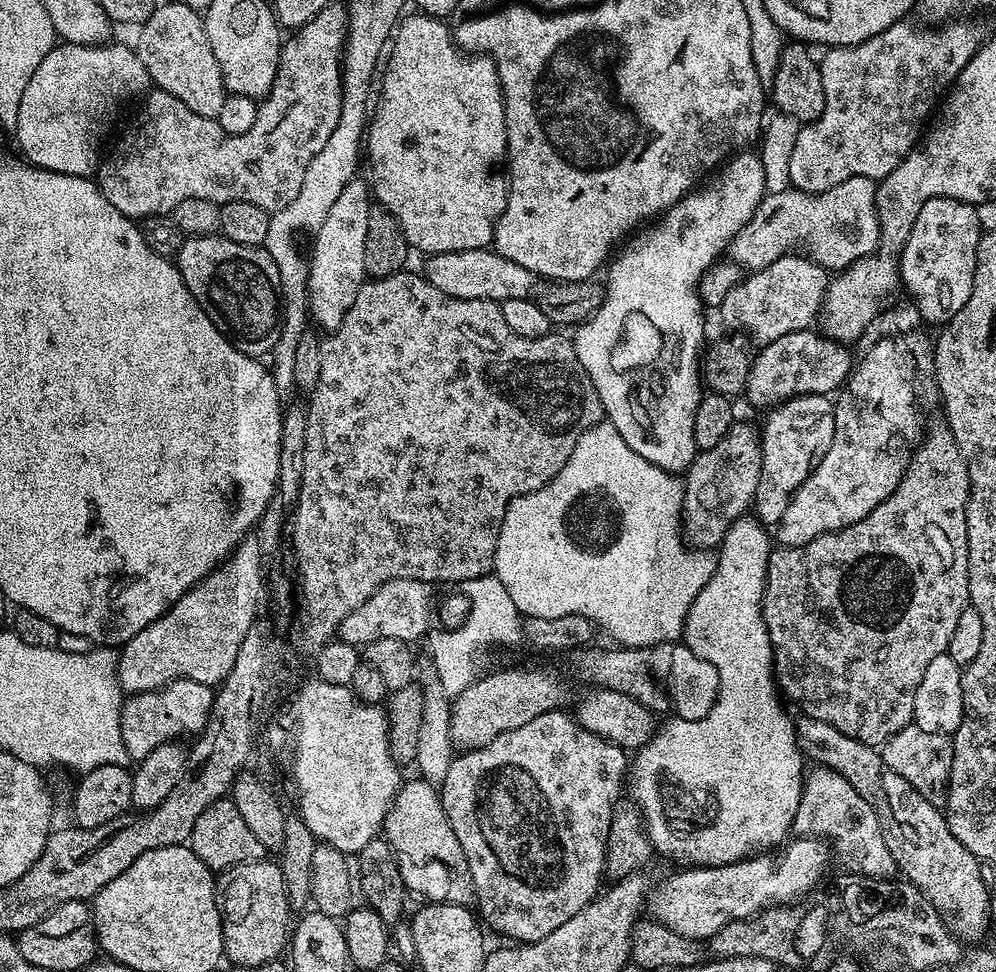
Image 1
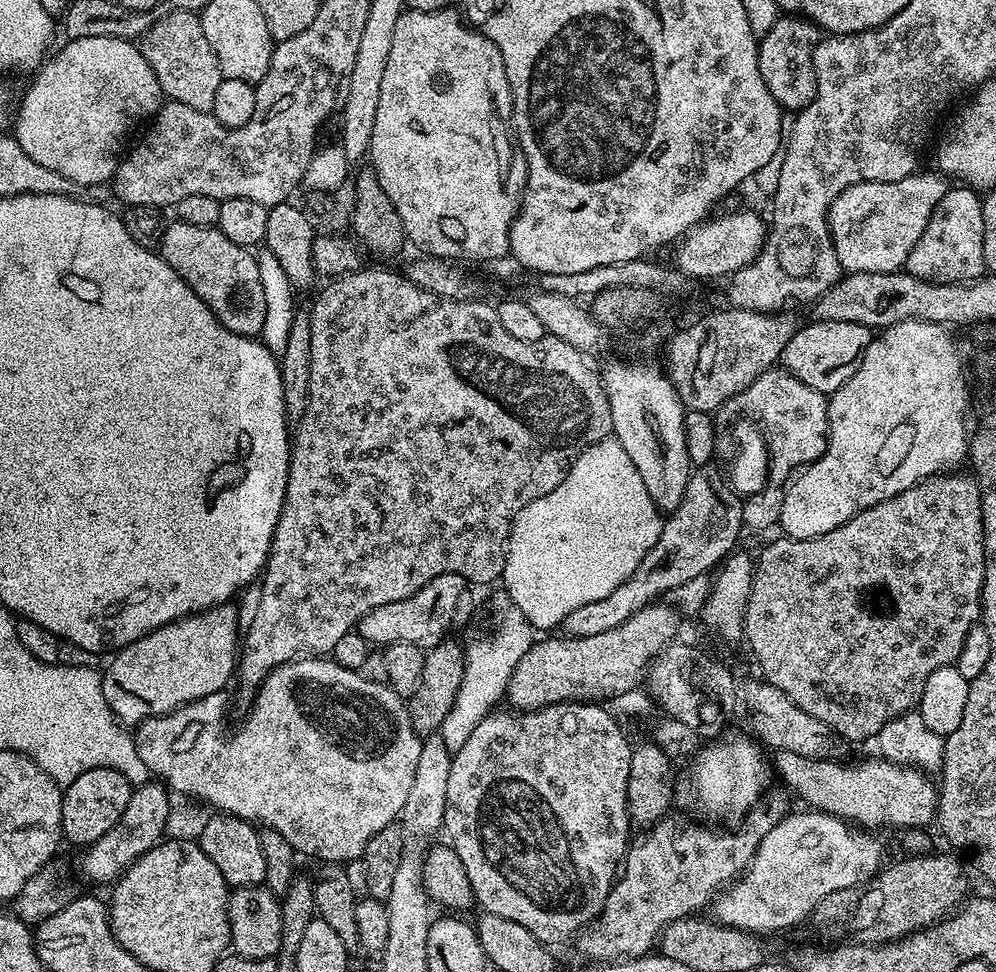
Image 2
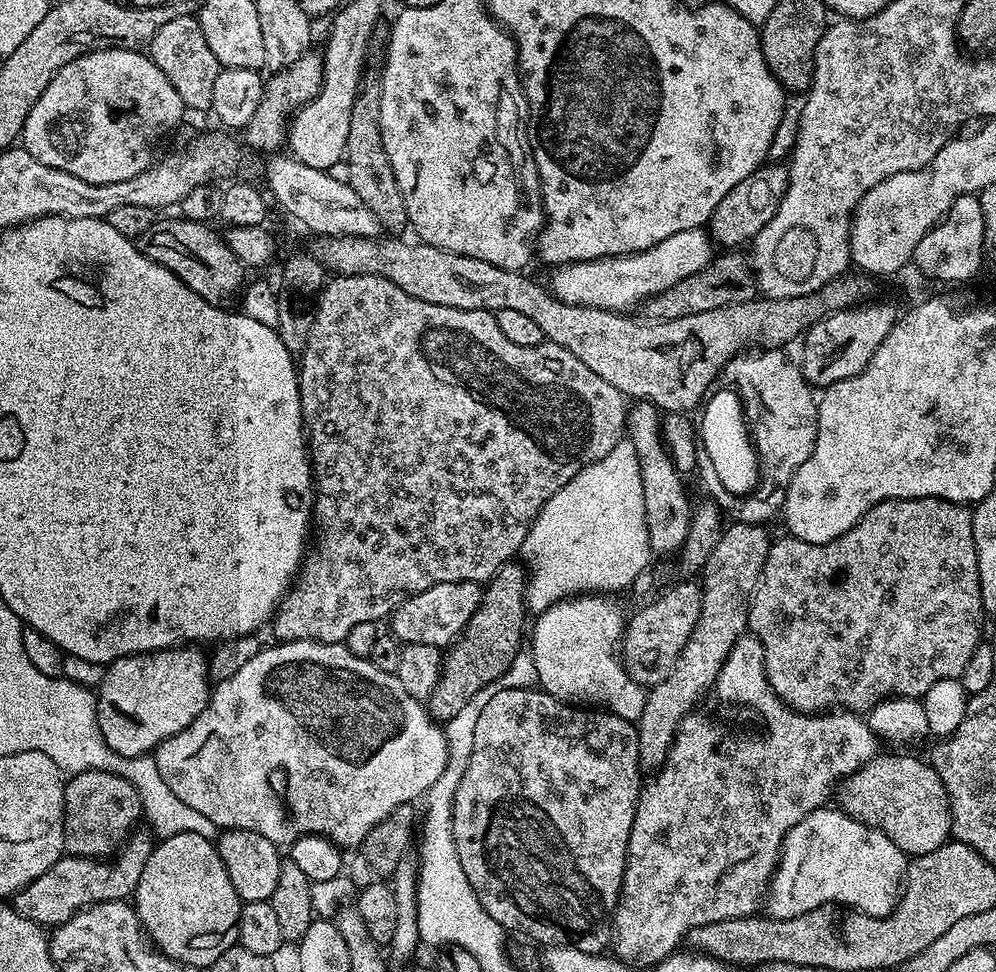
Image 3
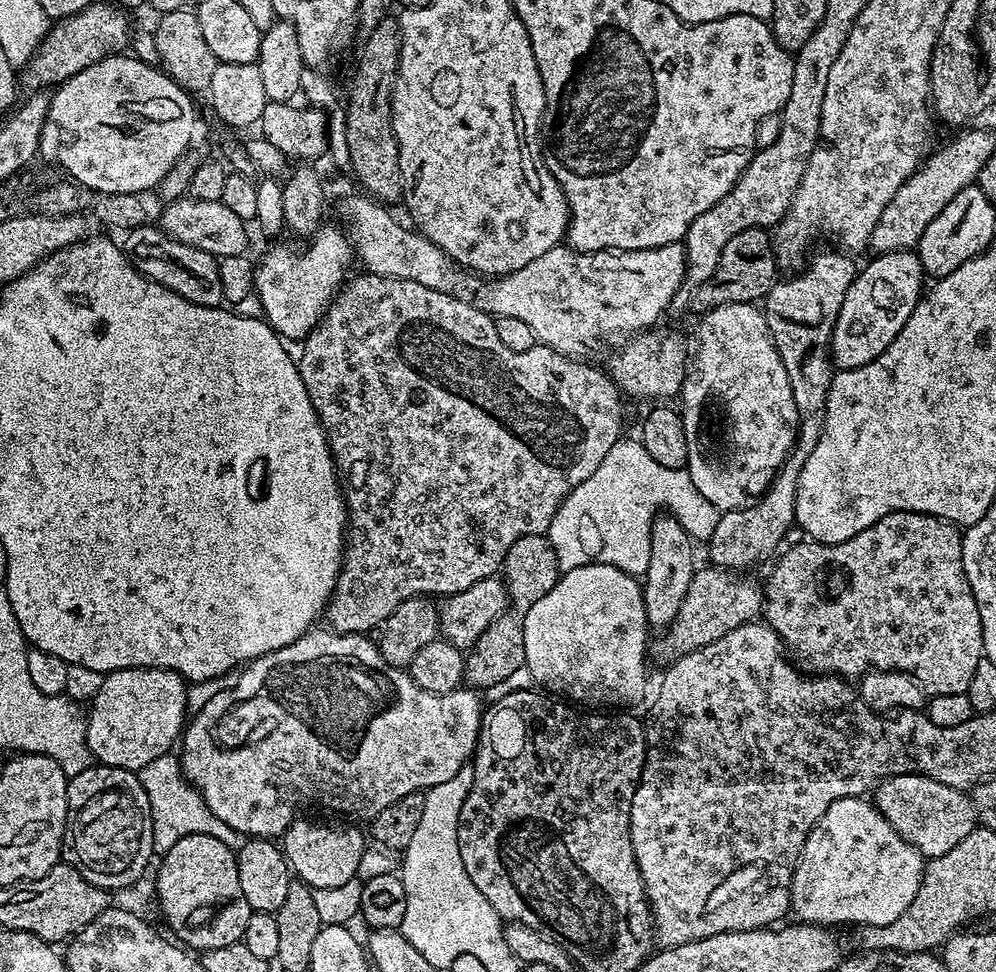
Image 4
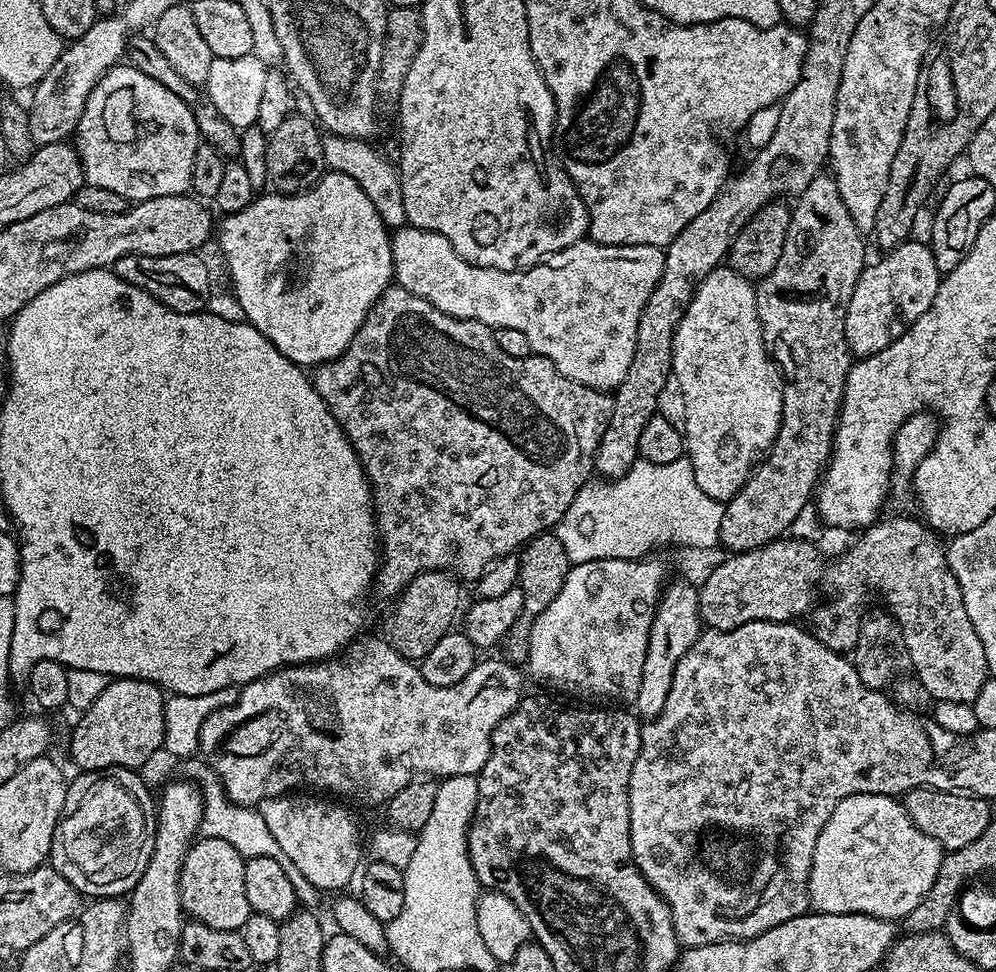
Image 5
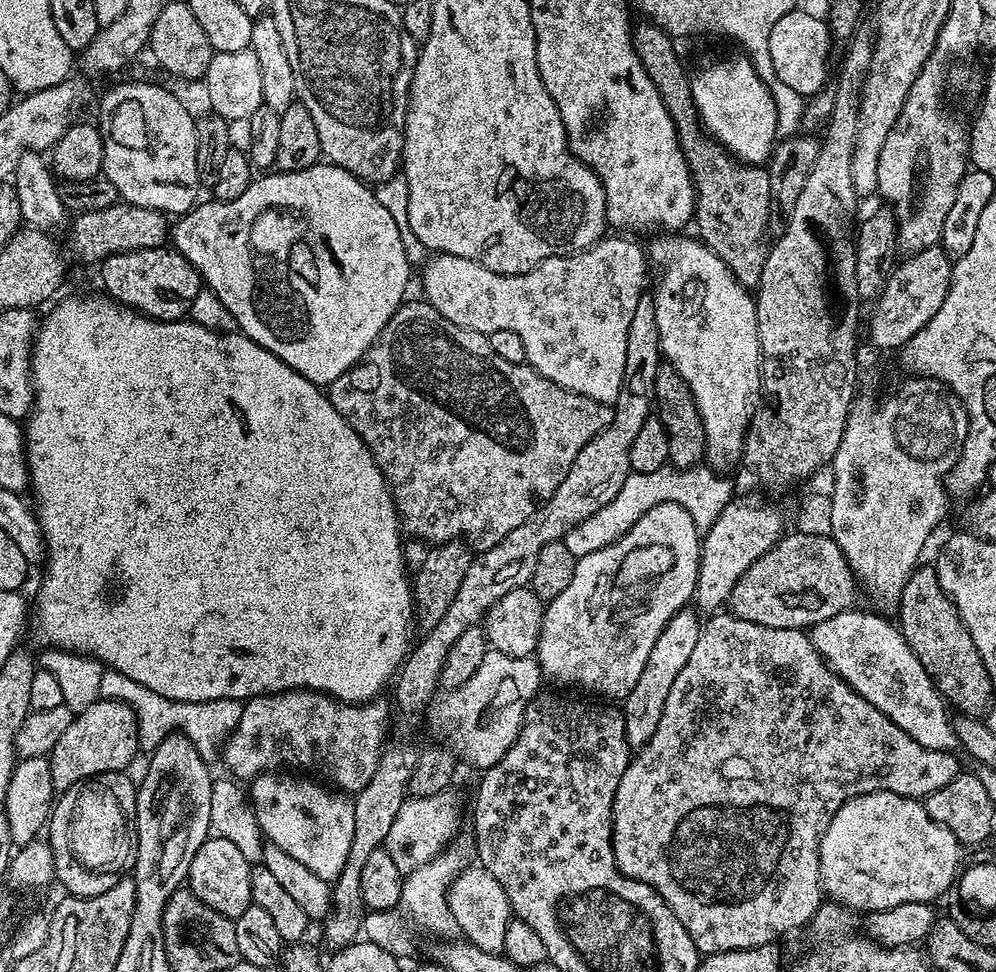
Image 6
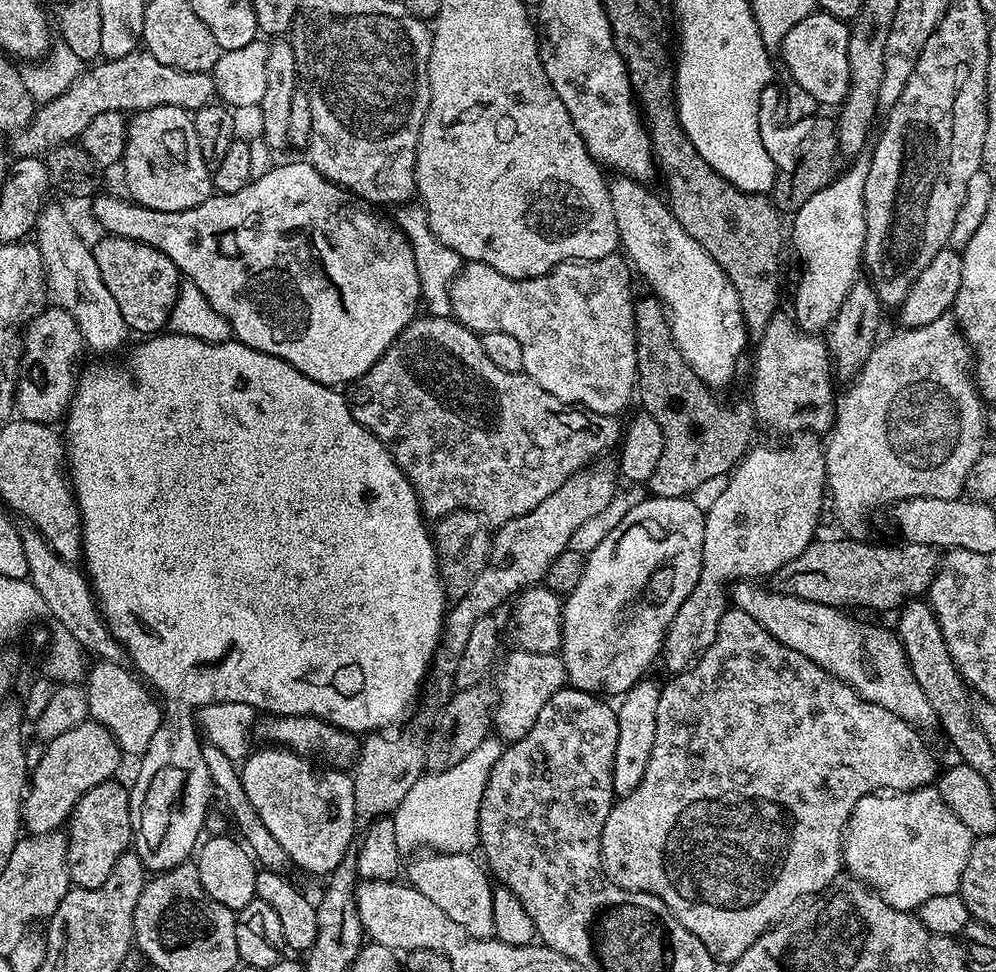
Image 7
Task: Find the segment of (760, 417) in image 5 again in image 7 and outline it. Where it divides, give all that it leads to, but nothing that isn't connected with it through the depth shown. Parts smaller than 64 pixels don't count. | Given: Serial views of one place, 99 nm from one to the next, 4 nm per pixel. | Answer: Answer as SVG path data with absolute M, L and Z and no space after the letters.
M616 174L608 180L608 193L610 206L614 206L614 222L618 222L623 255L639 275L640 272L644 275L645 282L652 287L649 288L651 295L663 306L664 313L668 316L672 337L682 358L686 358L686 362L694 370L694 374L698 374L700 381L713 390L721 390L720 388L726 387L735 378L740 355L743 354L744 347L750 339L742 306L738 302L738 290L734 290L722 266L718 266L718 262L714 262L714 258L710 258L710 254L706 254L704 247L694 242L694 238L686 234L686 230L682 230L682 222L674 218L667 203L659 195L656 197L645 183Z

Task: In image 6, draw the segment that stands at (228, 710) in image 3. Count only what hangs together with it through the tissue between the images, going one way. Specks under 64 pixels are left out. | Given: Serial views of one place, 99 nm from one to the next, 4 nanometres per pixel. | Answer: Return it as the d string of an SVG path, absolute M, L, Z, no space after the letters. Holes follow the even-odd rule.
M489 651L482 658L482 666L474 670L473 676L462 686L445 691L437 695L426 709L428 716L428 728L436 736L441 736L441 741L450 742L450 747L461 761L473 764L477 770L483 770L494 766L504 757L506 750L514 746L514 742L520 733L520 727L526 714L526 706L541 691L542 673L540 665L532 656L526 658L510 658L510 654ZM306 688L256 696L245 703L241 720L224 741L222 761L233 772L229 773L240 782L251 782L264 772L283 769L285 764L288 767L285 769L301 768L304 771L301 773L311 774L345 793L358 793L366 786L366 782L370 782L370 778L374 778L374 770L378 770L380 753L386 744L384 727L388 724L388 708L380 703L344 704L327 692L310 692Z

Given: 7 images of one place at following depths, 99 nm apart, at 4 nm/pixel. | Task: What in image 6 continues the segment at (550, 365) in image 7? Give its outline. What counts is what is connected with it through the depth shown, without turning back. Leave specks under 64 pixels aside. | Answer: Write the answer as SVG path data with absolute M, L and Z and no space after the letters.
M611 234L605 235L598 243L592 244L588 248L583 248L580 252L574 252L567 256L551 256L543 260L531 272L523 272L513 276L503 276L494 270L486 270L486 266L482 266L470 258L458 258L454 254L441 252L433 255L431 257L433 260L430 261L431 259L429 259L423 265L423 268L425 267L424 273L420 276L420 284L424 287L422 296L423 299L434 306L434 310L438 310L438 314L442 314L442 318L450 318L450 322L454 322L454 326L462 326L463 328L469 328L475 332L483 332L485 334L494 330L510 330L514 334L518 334L518 338L522 338L522 346L526 346L526 361L531 364L535 372L550 378L550 382L554 382L566 390L577 392L586 398L594 398L603 404L613 405L618 398L618 390L622 390L622 374L626 370L626 338L630 334L630 318L634 318L634 309L638 306L641 296L645 295L644 279L648 276L650 261L645 249L643 247L639 248L632 241L635 239L625 238L620 234L612 235L616 236L611 236Z

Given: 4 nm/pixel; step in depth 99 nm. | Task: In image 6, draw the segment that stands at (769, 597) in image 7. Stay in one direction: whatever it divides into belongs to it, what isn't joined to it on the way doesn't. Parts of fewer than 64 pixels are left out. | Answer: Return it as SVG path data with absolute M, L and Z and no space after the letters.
M848 609L812 626L809 636L820 656L856 693L926 749L959 751L946 701L906 642L904 633L879 613L857 610Z

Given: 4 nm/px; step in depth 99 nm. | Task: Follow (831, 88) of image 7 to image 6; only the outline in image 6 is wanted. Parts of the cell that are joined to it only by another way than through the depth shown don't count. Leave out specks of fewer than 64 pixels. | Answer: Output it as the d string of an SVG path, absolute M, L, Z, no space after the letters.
M793 10L790 14L782 14L778 26L774 26L772 35L772 61L774 70L778 73L782 82L786 82L791 89L805 98L811 98L818 92L825 91L828 80L828 51L834 47L832 32L828 28L827 19L815 16L812 12L800 12Z

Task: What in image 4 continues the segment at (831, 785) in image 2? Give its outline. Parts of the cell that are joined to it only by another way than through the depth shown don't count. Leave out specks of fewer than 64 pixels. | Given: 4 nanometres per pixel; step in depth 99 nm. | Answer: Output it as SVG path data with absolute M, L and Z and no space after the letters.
M921 772L887 776L874 789L874 803L898 835L925 858L954 850L966 834L978 827L976 801L967 791L946 786L944 782L934 782L934 778Z

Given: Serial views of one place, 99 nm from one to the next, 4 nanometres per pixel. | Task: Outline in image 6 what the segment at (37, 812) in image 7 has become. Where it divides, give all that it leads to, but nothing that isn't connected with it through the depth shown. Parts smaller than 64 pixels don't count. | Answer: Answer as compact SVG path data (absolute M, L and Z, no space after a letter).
M101 698L85 703L81 708L84 709L73 715L66 734L54 742L54 750L48 756L52 787L57 793L65 792L83 780L89 780L91 776L124 772L127 764L138 755L140 744L136 718L128 704Z

